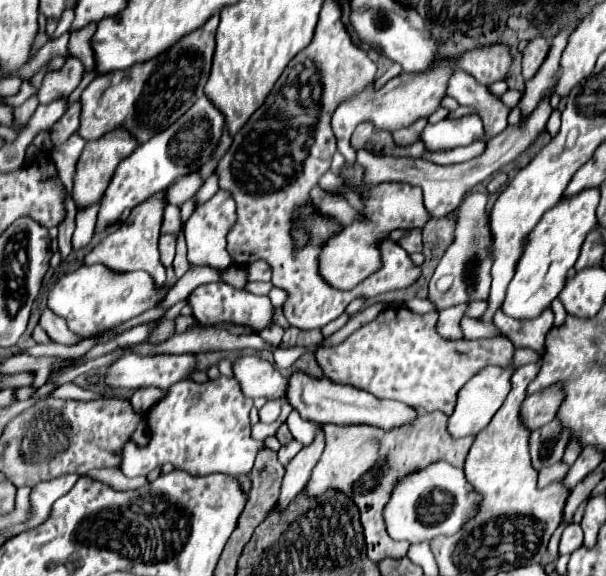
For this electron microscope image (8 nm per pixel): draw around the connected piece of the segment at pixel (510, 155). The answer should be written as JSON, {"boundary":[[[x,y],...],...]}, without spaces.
{"boundary":[[[545,98],[537,110],[527,118],[527,122],[517,124],[517,126],[507,126],[501,134],[493,136],[487,146],[485,152],[469,162],[461,162],[461,164],[451,164],[451,166],[437,166],[431,162],[425,162],[421,158],[411,158],[411,156],[377,156],[373,152],[367,150],[357,150],[357,162],[365,168],[365,180],[373,186],[379,182],[409,182],[413,186],[419,186],[423,190],[423,198],[425,198],[425,208],[431,212],[431,216],[435,218],[443,218],[447,214],[451,214],[459,202],[463,200],[465,192],[473,190],[479,182],[487,180],[489,176],[493,176],[497,170],[501,170],[505,164],[513,162],[535,138],[537,134],[545,128],[545,122],[551,114],[551,106],[549,106],[549,98]]]}

